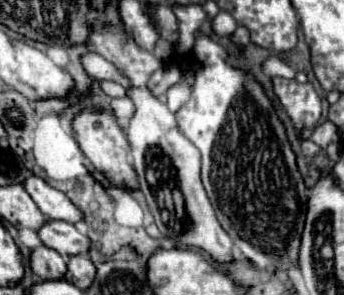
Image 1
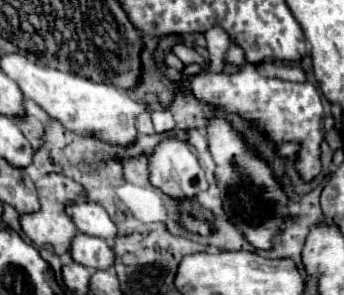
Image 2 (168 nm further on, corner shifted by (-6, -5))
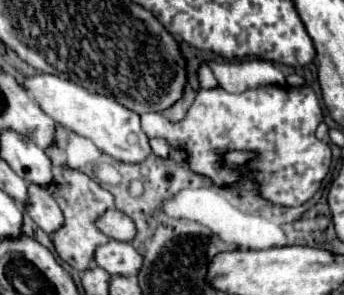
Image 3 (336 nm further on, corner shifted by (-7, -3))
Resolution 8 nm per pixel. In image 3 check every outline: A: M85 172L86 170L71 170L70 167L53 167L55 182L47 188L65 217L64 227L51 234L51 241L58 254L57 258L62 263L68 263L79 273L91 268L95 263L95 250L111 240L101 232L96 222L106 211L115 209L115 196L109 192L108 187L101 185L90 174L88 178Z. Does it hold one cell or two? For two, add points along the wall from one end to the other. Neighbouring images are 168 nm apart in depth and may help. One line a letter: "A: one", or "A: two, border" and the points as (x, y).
A: one

